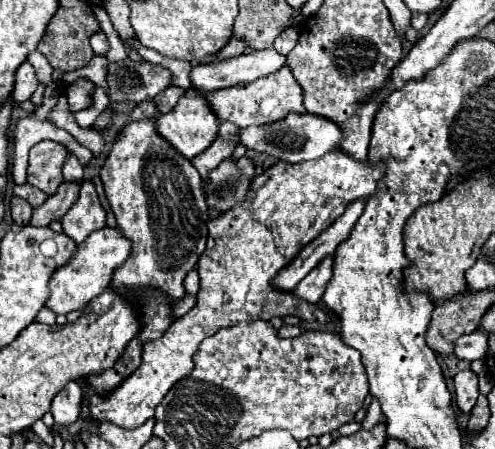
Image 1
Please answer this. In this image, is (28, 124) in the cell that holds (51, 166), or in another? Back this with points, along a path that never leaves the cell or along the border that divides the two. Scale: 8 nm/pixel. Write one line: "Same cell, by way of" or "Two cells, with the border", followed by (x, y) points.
Two cells, with the border (27, 183), (28, 154), (33, 145), (37, 145), (42, 140), (53, 140), (61, 143), (61, 145), (65, 145), (68, 152)

